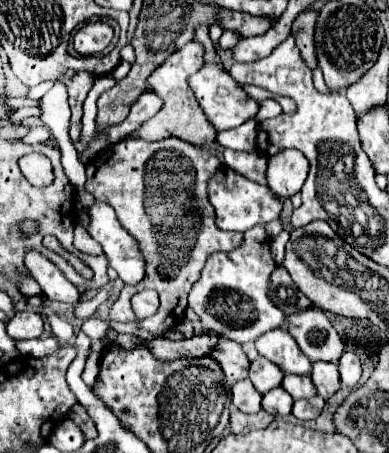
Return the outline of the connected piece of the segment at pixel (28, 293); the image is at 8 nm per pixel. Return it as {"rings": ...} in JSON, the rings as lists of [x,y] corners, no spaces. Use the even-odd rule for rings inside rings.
{"rings":[[[24,279],[20,285],[20,293],[24,297],[42,297],[42,289],[38,287],[38,283],[34,279]]]}

